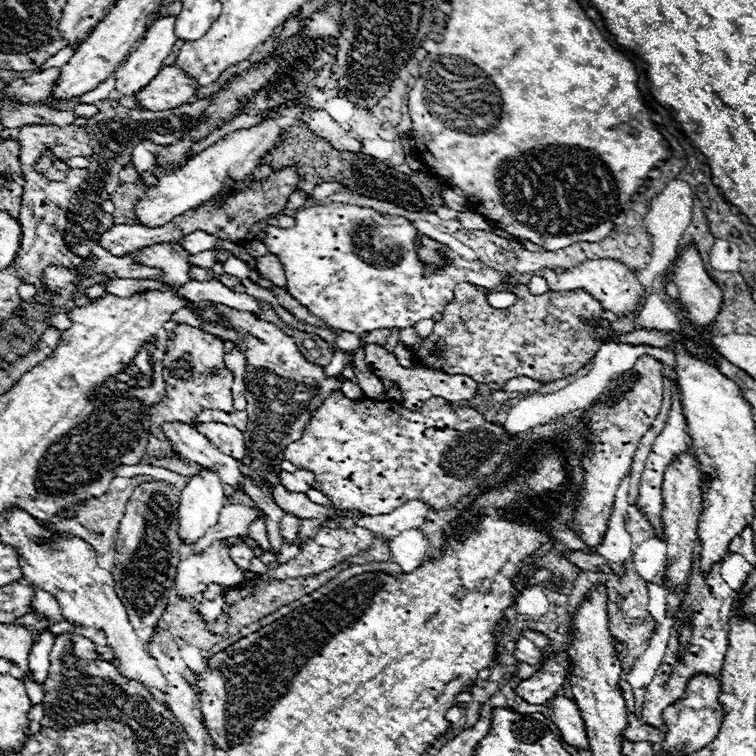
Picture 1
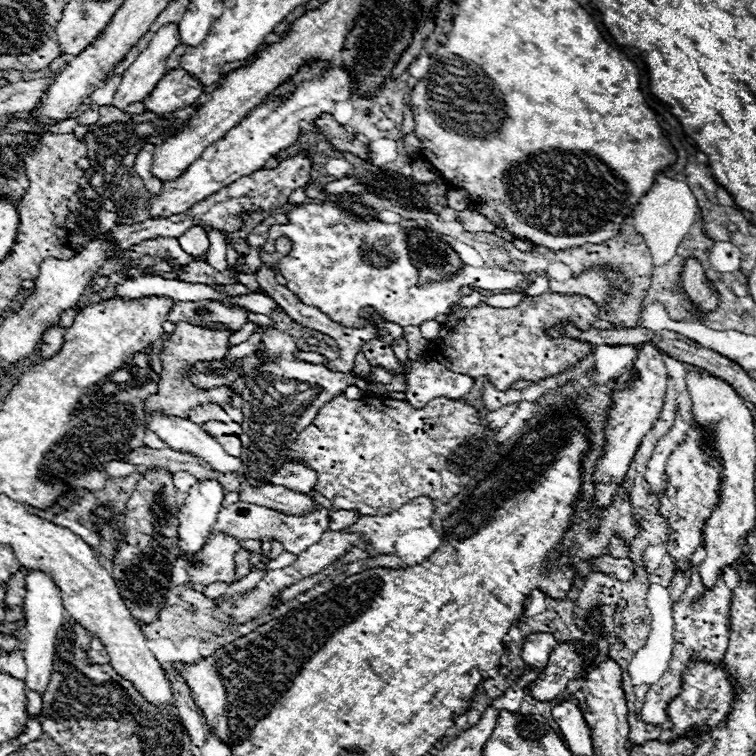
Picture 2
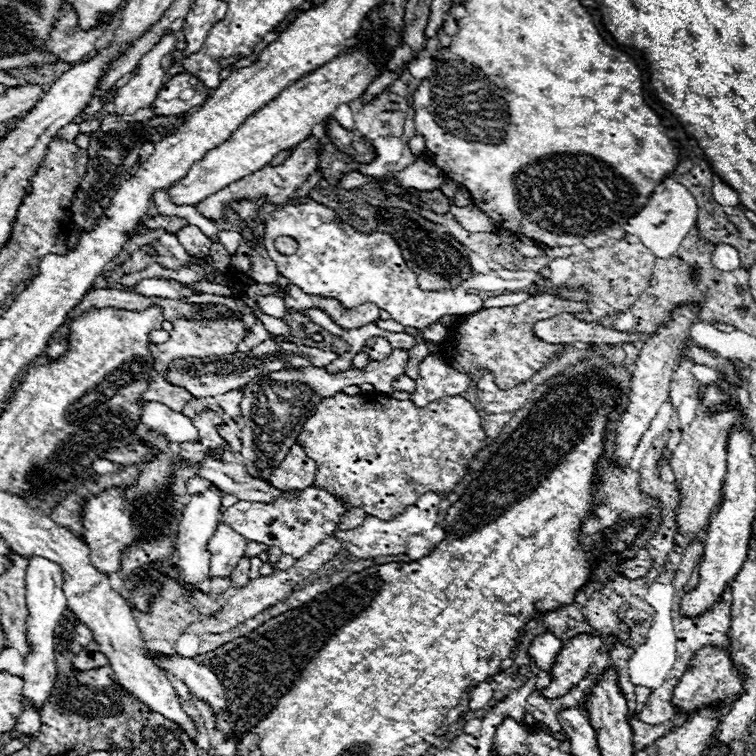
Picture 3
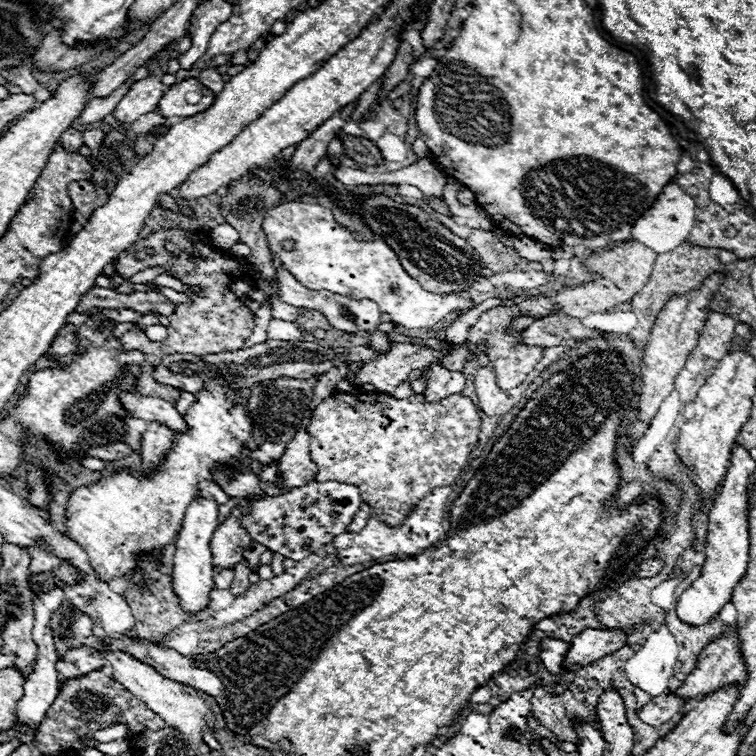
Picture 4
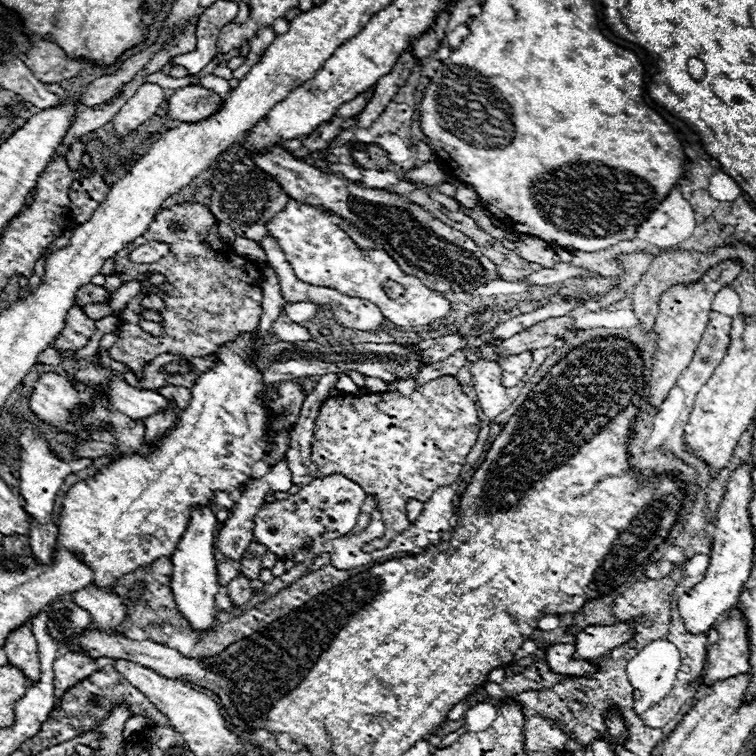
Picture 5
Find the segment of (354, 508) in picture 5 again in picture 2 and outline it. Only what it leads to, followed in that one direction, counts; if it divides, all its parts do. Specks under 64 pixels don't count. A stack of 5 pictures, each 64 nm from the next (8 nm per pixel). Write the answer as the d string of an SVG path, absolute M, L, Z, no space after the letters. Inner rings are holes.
M236 502L230 506L224 506L218 512L218 522L212 526L212 534L216 532L228 532L240 540L266 540L266 542L280 542L284 546L286 552L292 554L300 554L304 552L304 548L316 544L316 540L320 540L320 536L324 532L328 532L330 526L330 510L316 504L316 510L310 514L302 514L302 516L290 516L286 512L280 510L272 510L272 508L264 508L258 504L248 504L248 502Z

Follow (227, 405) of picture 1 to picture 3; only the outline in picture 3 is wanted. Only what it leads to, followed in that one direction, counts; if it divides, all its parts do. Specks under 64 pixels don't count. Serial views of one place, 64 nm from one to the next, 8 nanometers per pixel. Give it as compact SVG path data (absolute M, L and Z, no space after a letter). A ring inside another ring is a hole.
M206 304L208 308L216 308L216 312L220 314L220 318L214 318L214 320L172 320L172 326L174 330L170 332L170 340L164 342L164 344L150 344L150 352L152 352L152 358L154 358L154 364L152 364L152 380L150 380L150 386L148 390L142 394L142 400L158 400L162 404L166 404L168 408L176 410L176 412L182 412L184 404L192 398L190 394L164 394L164 370L168 368L168 362L172 362L174 358L186 358L186 356L196 356L196 358L204 358L204 356L222 356L222 354L232 354L236 352L236 346L246 338L248 330L244 328L244 322L242 318L236 318L236 320L230 320L230 316L238 314L222 304Z

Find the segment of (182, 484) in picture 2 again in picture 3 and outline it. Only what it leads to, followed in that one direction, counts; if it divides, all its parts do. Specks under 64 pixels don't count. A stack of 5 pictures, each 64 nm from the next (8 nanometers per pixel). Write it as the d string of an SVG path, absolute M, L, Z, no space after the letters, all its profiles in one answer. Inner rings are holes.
M200 477L190 478L186 482L186 491L189 495L193 495L195 493L202 493L211 486L213 486L213 484L210 484L206 479Z

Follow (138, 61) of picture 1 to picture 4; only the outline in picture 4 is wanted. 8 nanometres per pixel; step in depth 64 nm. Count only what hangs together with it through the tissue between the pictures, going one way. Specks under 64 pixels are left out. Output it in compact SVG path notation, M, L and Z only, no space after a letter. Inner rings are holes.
M156 60L150 66L150 78L138 80L132 90L122 98L122 102L114 110L114 118L120 124L130 124L138 120L142 114L156 112L160 96L164 96L166 86L160 82L162 70L160 70L160 60Z

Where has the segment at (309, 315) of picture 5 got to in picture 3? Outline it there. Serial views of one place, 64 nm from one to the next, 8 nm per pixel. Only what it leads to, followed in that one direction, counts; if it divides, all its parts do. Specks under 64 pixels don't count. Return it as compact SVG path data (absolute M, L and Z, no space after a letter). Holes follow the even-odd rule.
M272 294L272 296L262 296L262 298L258 300L258 306L260 306L260 310L262 310L264 314L268 314L268 316L274 316L274 318L286 318L286 316L288 316L286 304L284 304L282 298L276 296L276 294Z

